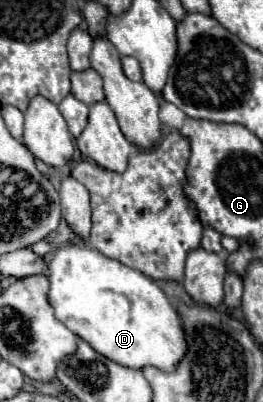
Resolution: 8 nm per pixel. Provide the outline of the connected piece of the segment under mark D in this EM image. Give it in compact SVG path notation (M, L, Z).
M69 243L57 249L53 259L47 263L47 269L49 269L47 299L49 299L49 305L53 307L53 313L65 327L69 327L83 341L87 341L97 353L131 369L143 369L147 365L153 365L163 371L173 371L175 365L183 359L185 333L181 327L181 317L177 309L169 303L165 293L141 271L105 257L93 247L75 245L75 243Z

